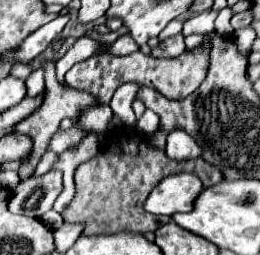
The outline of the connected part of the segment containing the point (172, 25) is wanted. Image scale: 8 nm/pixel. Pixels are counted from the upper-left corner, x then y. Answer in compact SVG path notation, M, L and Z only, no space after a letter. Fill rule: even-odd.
M181 17L181 19L173 19L173 21L169 21L169 25L159 33L159 39L169 39L169 37L173 37L175 33L179 33L181 31L181 27L183 27L183 21L185 21L185 17Z

